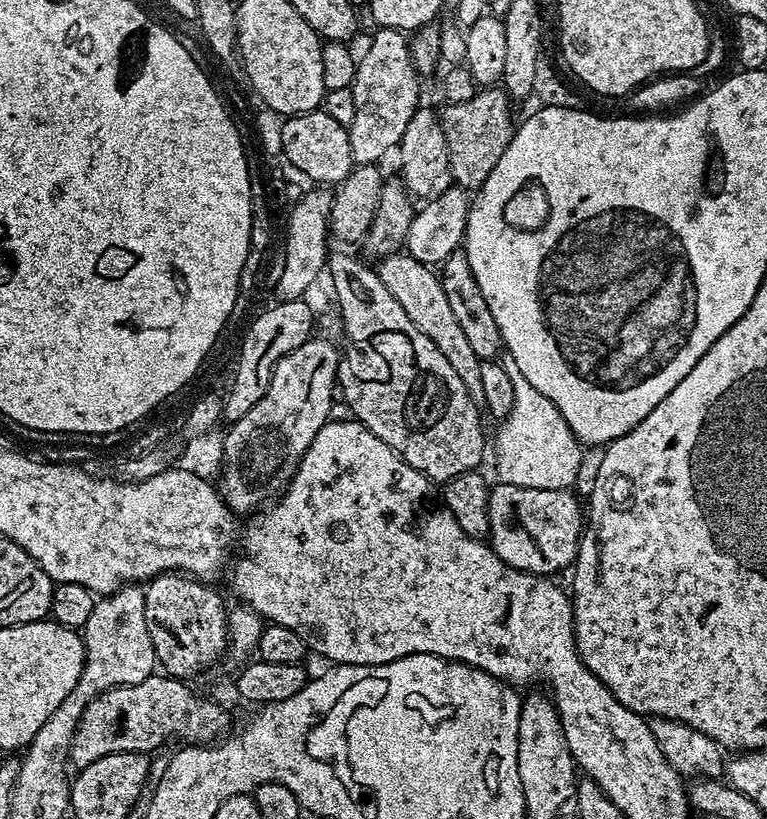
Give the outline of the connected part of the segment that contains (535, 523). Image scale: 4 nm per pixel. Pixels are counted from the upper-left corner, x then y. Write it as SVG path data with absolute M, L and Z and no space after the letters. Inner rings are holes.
M496 482L488 489L488 535L487 543L506 562L519 572L535 576L555 577L563 568L571 569L576 562L582 535L582 504L576 501L575 491L562 488L527 488Z

